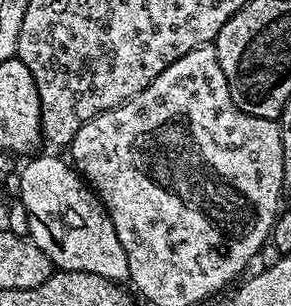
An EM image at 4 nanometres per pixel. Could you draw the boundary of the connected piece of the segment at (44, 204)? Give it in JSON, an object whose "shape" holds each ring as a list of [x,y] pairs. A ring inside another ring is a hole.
{"shape":[[[46,154],[43,158],[31,157],[26,166],[26,174],[18,178],[17,197],[28,208],[29,237],[50,258],[58,270],[72,272],[88,272],[96,276],[104,276],[108,280],[122,284],[130,277],[128,272],[128,256],[124,252],[124,244],[120,244],[120,236],[116,236],[116,228],[106,214],[106,207],[98,195],[90,189],[81,174],[65,157],[53,158]]]}

